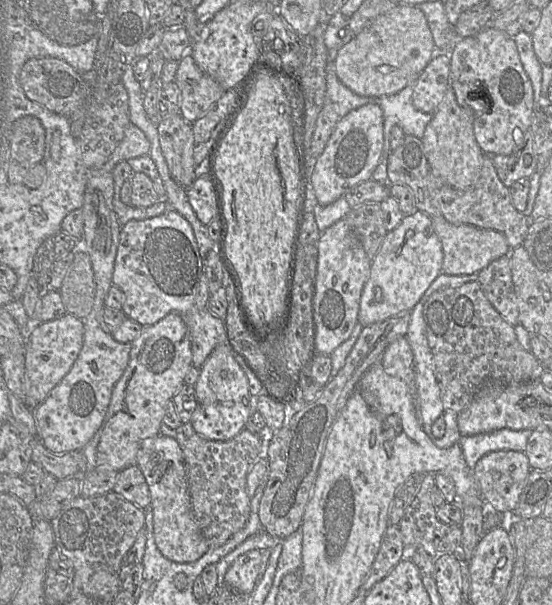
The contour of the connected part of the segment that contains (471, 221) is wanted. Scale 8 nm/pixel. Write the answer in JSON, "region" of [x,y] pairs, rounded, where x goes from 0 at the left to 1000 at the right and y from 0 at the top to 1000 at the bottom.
{"region":[[[877,256],[868,294],[850,314],[819,309],[783,281],[775,288],[775,309],[810,365],[902,382],[917,392],[926,412],[947,407],[960,374],[960,360],[931,342],[922,311],[906,298],[889,258]]]}

